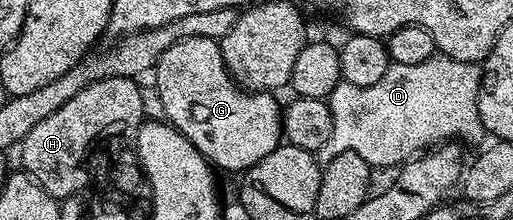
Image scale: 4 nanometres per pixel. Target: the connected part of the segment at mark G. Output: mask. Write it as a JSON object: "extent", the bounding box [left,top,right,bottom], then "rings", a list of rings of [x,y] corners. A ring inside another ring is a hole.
{"extent":[153,37,281,173],"rings":[[[189,37],[169,45],[155,62],[154,75],[153,85],[161,97],[166,122],[177,128],[212,168],[242,173],[281,146],[281,103],[266,91],[243,90],[227,72],[216,40]]]}

